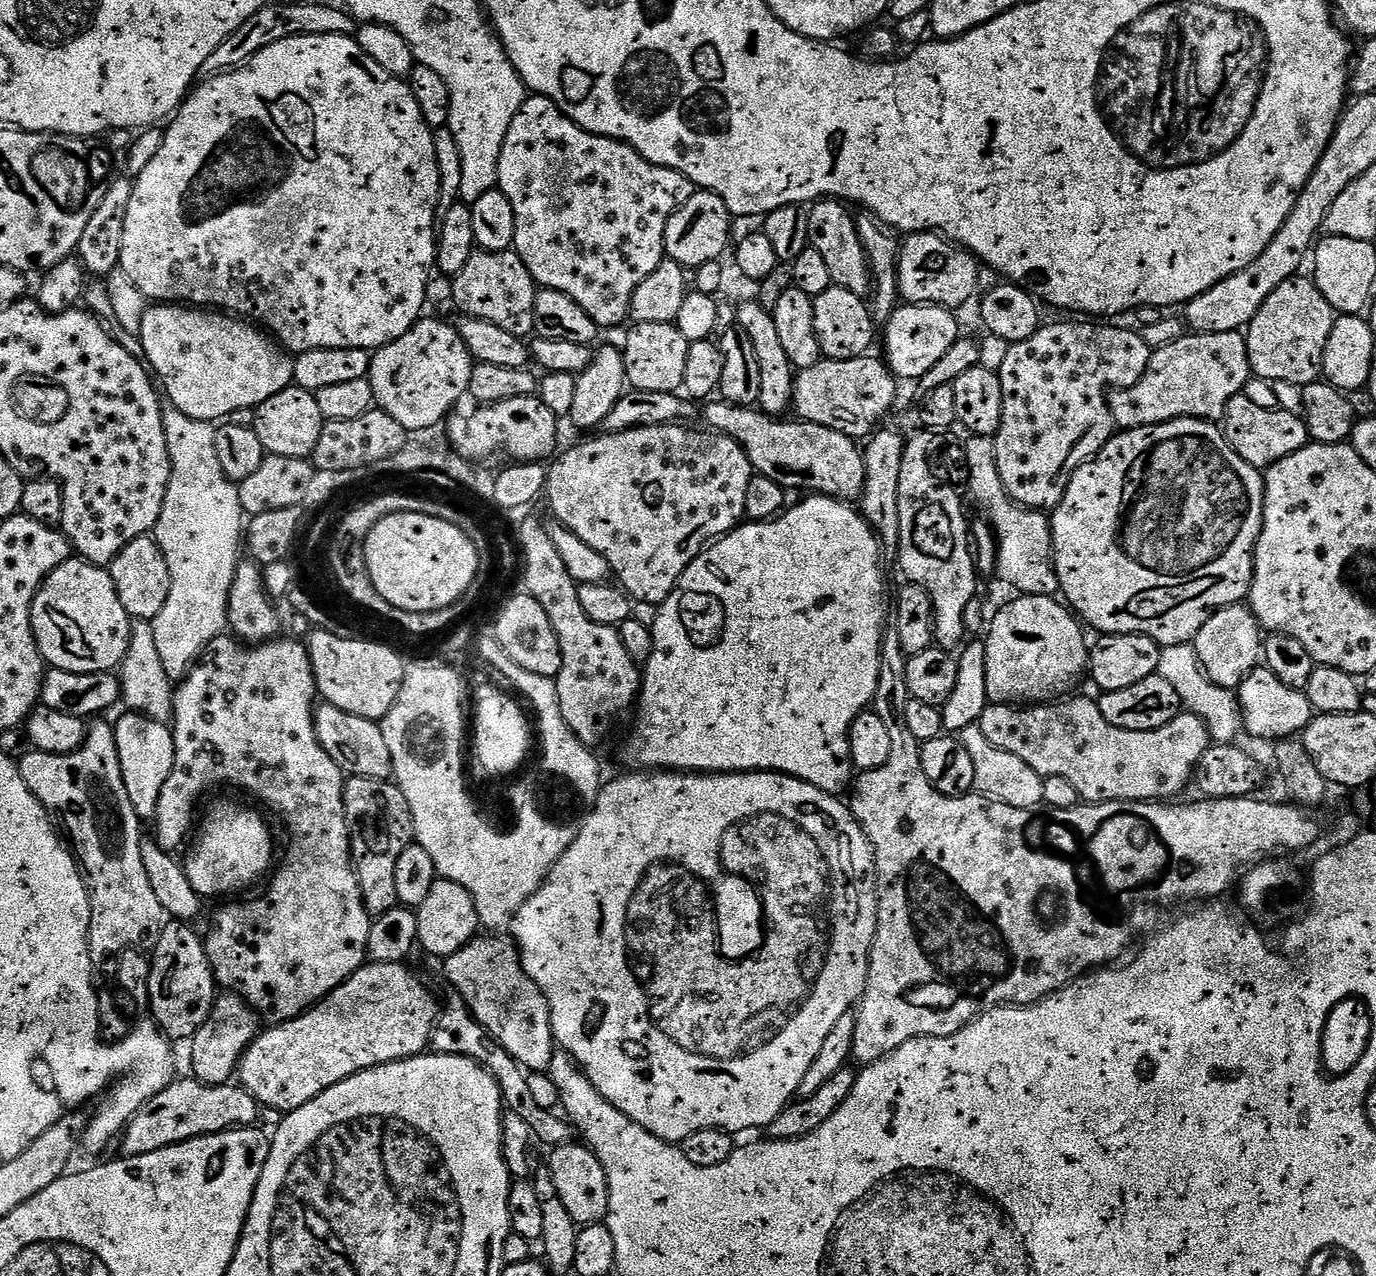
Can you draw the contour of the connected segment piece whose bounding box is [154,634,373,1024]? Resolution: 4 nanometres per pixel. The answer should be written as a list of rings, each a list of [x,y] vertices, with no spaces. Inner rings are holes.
[[[225,634],[214,638],[203,656],[192,665],[192,671],[179,681],[175,689],[176,697],[172,703],[172,719],[170,727],[176,753],[174,754],[174,770],[170,770],[170,778],[166,778],[166,786],[162,786],[162,795],[158,798],[158,810],[154,821],[154,839],[160,843],[167,852],[175,853],[176,847],[188,836],[192,828],[192,815],[196,812],[196,803],[211,790],[215,784],[229,784],[232,788],[241,788],[249,792],[256,800],[261,800],[274,815],[280,819],[284,832],[288,835],[288,845],[284,848],[284,861],[275,865],[271,873],[272,881],[268,889],[261,894],[257,900],[244,900],[241,904],[228,904],[216,912],[212,920],[212,929],[208,936],[203,937],[204,949],[210,958],[212,973],[216,976],[216,983],[221,989],[229,993],[236,993],[253,1009],[256,1015],[272,1024],[284,1024],[294,1017],[300,1016],[314,1005],[320,1003],[335,988],[342,986],[352,977],[359,968],[364,967],[368,960],[368,943],[370,942],[370,930],[372,929],[373,917],[369,916],[362,890],[358,882],[356,866],[352,863],[352,839],[348,833],[348,819],[344,809],[344,781],[346,774],[326,754],[322,748],[322,742],[318,740],[316,733],[316,713],[314,709],[318,704],[318,693],[316,691],[316,679],[312,673],[312,659],[308,657],[307,647],[296,640],[284,640],[285,638],[273,638],[263,642],[256,642],[249,646],[241,642],[235,635]]]

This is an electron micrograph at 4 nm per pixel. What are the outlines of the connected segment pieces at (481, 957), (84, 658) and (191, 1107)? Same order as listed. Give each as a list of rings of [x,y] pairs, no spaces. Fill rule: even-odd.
[[[484,934],[479,938],[473,938],[462,950],[447,957],[443,961],[444,972],[448,980],[453,984],[455,991],[464,999],[472,1016],[483,1026],[491,1036],[504,1049],[506,1049],[519,1064],[529,1073],[547,1072],[552,1061],[553,1052],[557,1051],[558,1045],[552,1039],[552,1015],[548,999],[542,994],[542,990],[526,974],[526,970],[520,961],[520,949],[511,939],[499,940],[499,935]]]
[[[69,558],[62,562],[62,566],[55,568],[44,579],[44,584],[32,603],[32,629],[45,665],[78,674],[119,669],[120,663],[126,658],[126,652],[130,650],[133,623],[132,617],[126,614],[126,606],[118,602],[118,590],[114,590],[111,571],[108,568],[99,568],[97,564],[88,564],[79,558]]]
[[[177,1078],[154,1098],[147,1100],[130,1118],[119,1137],[124,1156],[150,1154],[171,1144],[181,1144],[199,1136],[213,1136],[215,1132],[226,1132],[230,1128],[251,1128],[262,1113],[262,1106],[239,1083],[206,1085],[195,1078]]]

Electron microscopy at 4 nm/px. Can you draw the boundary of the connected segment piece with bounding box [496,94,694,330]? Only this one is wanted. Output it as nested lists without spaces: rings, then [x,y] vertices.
[[[529,95],[523,106],[514,114],[514,122],[510,122],[510,130],[506,130],[506,142],[502,142],[502,154],[498,158],[498,190],[510,198],[510,206],[514,206],[514,251],[522,258],[526,270],[530,270],[532,279],[540,288],[553,288],[578,302],[582,310],[596,323],[597,329],[616,328],[625,319],[629,319],[632,311],[634,290],[658,270],[658,266],[666,258],[664,254],[664,239],[666,238],[666,222],[686,202],[690,202],[694,186],[690,178],[686,178],[678,170],[663,168],[652,164],[642,154],[638,154],[622,140],[611,140],[609,136],[599,136],[578,126],[565,112],[545,96]]]

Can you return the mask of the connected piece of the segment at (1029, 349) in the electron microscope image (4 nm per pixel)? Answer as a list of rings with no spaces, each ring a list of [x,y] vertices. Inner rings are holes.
[[[1084,322],[1088,324],[1048,324],[1045,323],[1030,338],[1017,344],[1009,344],[1006,358],[1000,368],[1000,381],[1002,382],[1002,426],[996,431],[994,443],[996,445],[996,465],[998,478],[1002,478],[1002,486],[1008,491],[1008,496],[1013,504],[1027,508],[1034,512],[1051,513],[1052,509],[1059,506],[1066,494],[1066,486],[1070,486],[1070,478],[1088,460],[1094,459],[1114,435],[1114,425],[1108,393],[1117,388],[1129,388],[1146,374],[1146,366],[1150,362],[1154,349],[1140,336],[1139,331],[1131,332],[1128,328],[1103,328],[1100,322]]]

